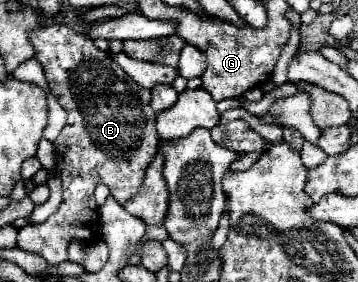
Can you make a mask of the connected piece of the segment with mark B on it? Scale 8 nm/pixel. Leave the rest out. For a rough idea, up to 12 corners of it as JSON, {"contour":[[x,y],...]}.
{"contour":[[63,24],[29,32],[51,94],[59,210],[23,226],[49,266],[99,235],[157,154],[151,90]]}

